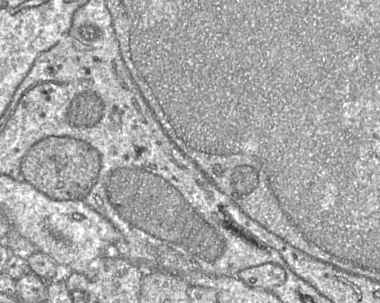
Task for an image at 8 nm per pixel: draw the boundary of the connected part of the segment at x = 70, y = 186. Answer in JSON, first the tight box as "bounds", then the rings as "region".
{"bounds":[21,137,99,200],"region":[[[47,137],[35,143],[23,157],[21,179],[53,200],[82,200],[96,182],[99,153],[86,142],[69,137]]]}

